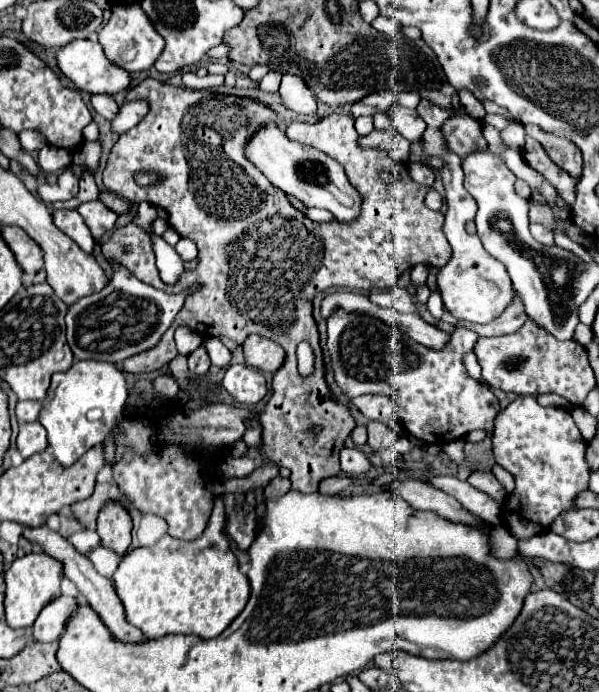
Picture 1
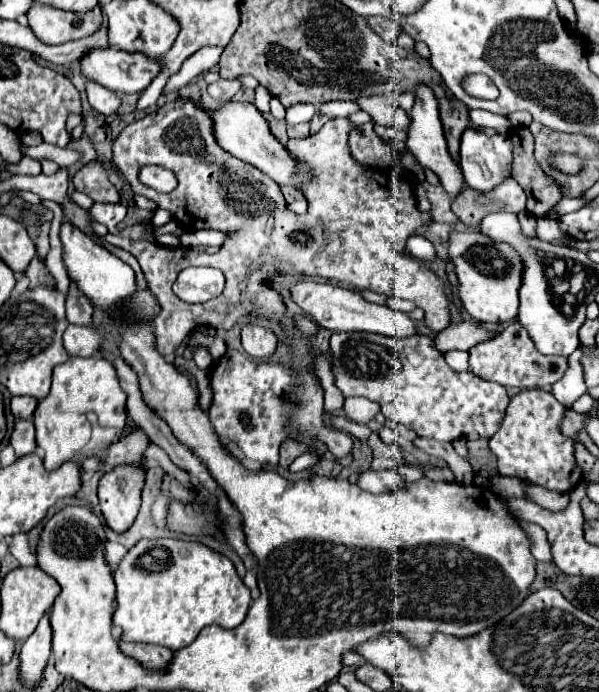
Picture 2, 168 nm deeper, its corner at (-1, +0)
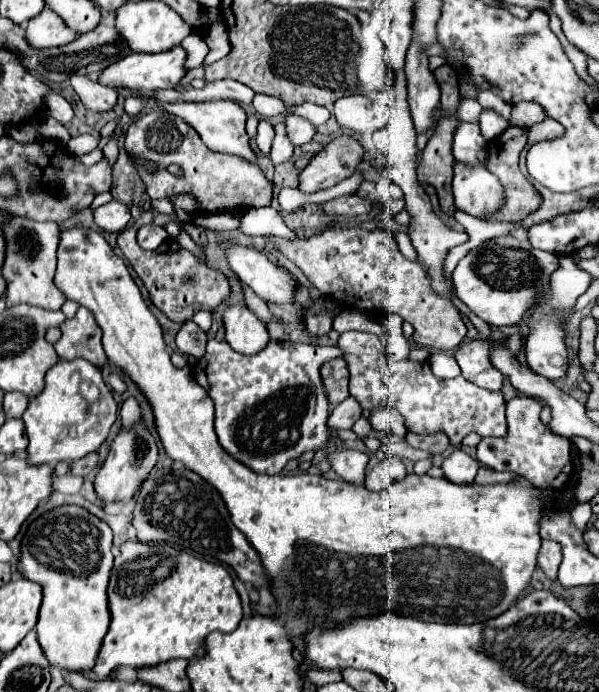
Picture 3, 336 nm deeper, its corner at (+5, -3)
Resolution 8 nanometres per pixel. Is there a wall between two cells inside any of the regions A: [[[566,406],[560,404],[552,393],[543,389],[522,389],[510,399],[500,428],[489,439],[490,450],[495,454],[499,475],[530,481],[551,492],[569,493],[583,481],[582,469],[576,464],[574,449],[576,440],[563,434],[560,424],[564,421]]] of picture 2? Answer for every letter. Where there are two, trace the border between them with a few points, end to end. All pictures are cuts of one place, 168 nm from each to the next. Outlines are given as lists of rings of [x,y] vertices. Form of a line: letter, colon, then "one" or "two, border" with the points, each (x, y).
A: one

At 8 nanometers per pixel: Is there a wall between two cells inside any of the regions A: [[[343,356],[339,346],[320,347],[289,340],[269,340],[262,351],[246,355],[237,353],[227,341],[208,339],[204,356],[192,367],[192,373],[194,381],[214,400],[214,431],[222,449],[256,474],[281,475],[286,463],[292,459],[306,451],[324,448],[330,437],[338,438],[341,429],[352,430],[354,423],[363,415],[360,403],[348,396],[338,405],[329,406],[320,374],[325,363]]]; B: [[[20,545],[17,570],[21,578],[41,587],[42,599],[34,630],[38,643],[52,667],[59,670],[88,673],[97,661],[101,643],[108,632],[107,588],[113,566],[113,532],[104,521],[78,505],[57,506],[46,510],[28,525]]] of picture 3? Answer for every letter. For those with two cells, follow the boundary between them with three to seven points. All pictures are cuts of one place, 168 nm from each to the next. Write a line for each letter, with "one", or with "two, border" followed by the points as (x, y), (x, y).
A: two, border (332, 407), (326, 419), (326, 429), (330, 436)
B: one

